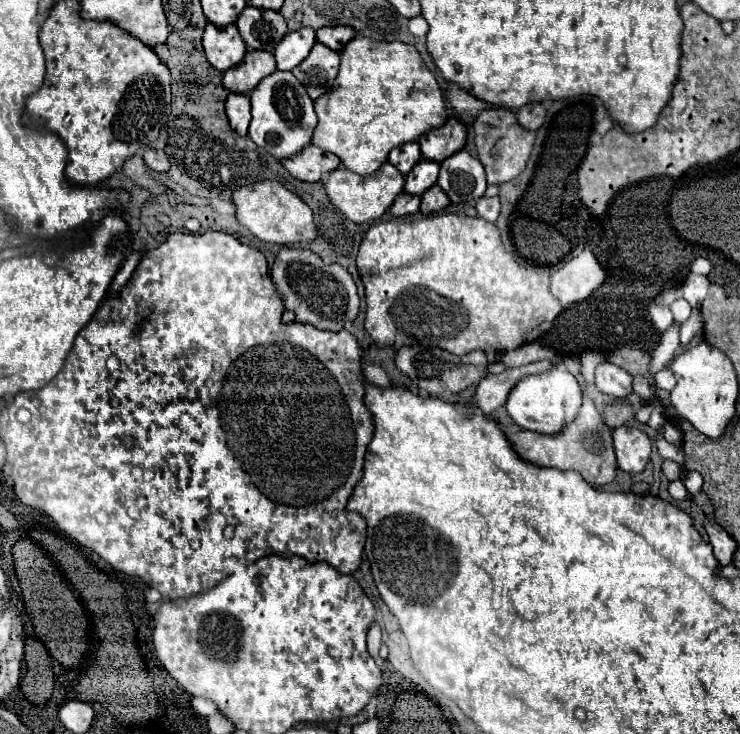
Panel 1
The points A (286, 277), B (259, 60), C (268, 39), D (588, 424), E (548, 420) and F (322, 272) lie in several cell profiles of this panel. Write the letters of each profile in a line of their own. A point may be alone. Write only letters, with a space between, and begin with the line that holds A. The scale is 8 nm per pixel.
A F
B
C
D
E

